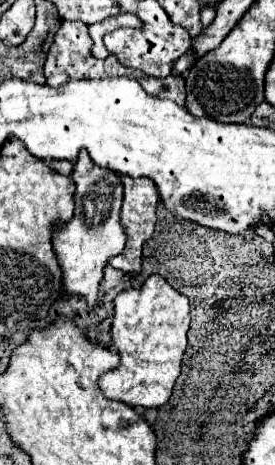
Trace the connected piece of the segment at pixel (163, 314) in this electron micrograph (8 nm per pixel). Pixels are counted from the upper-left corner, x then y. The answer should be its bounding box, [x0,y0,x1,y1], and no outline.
[99,274,189,408]

